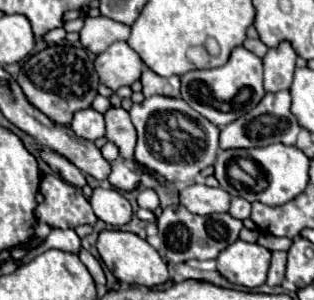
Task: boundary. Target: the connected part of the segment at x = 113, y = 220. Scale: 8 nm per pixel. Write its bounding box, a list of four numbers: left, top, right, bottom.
[89,189,133,227]

